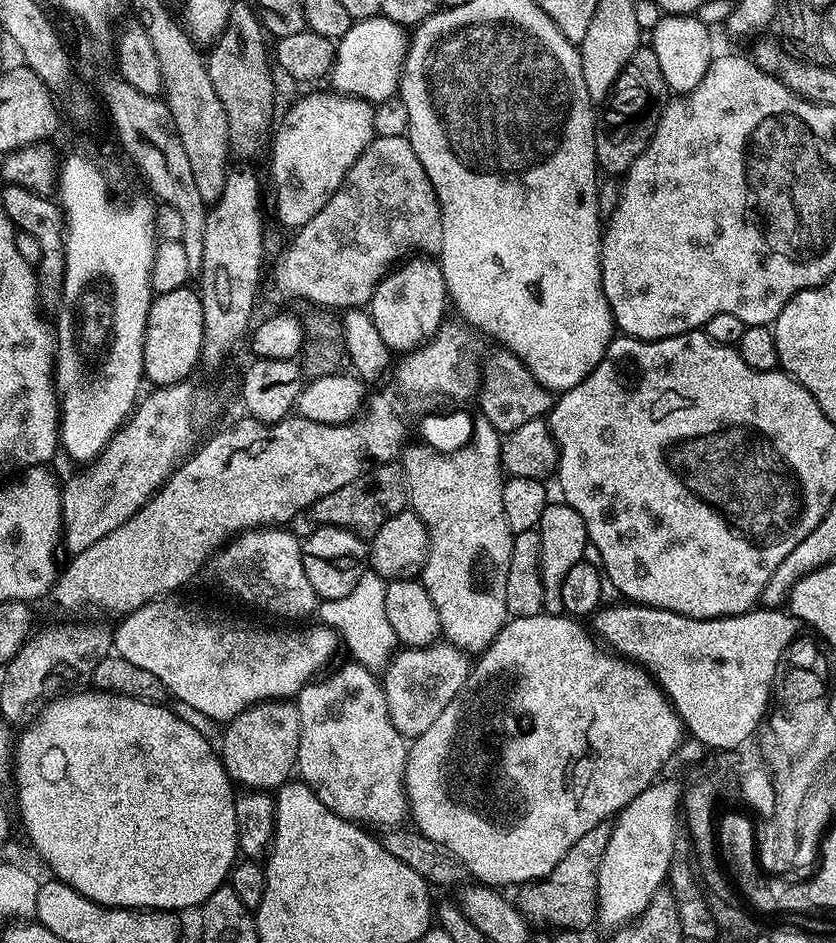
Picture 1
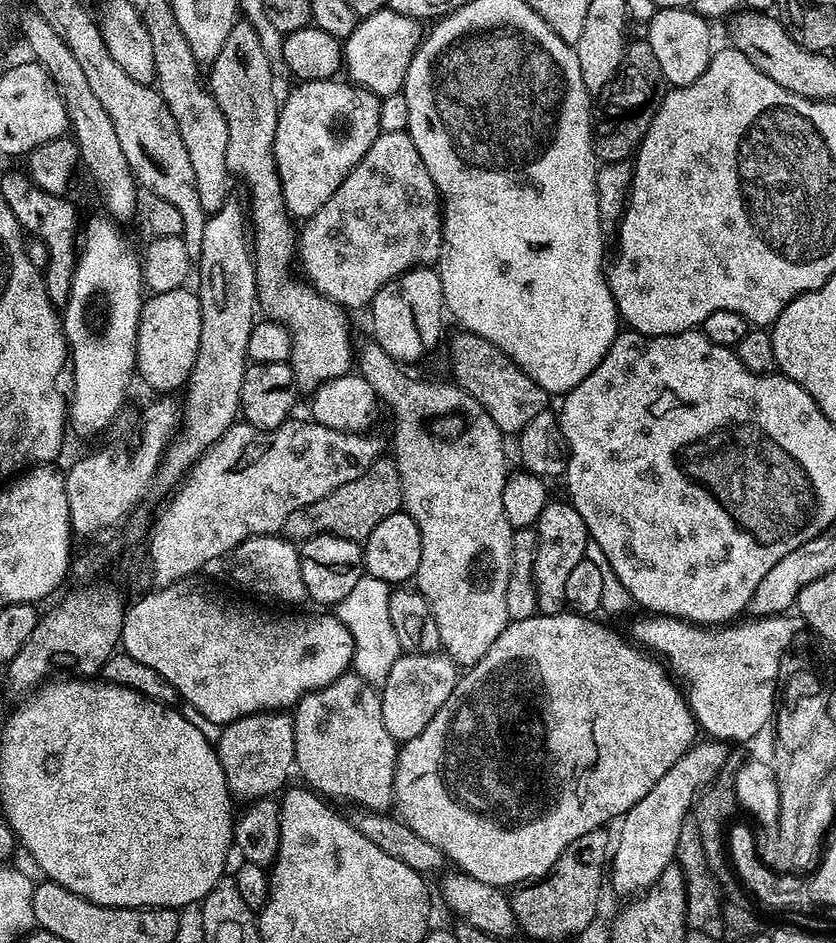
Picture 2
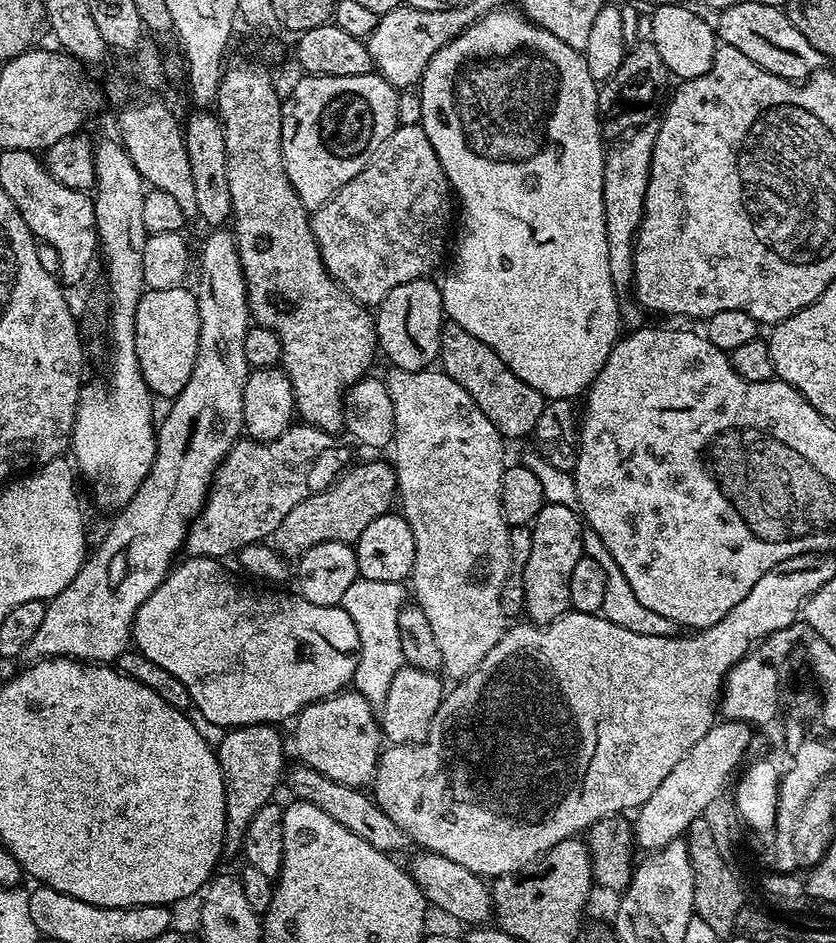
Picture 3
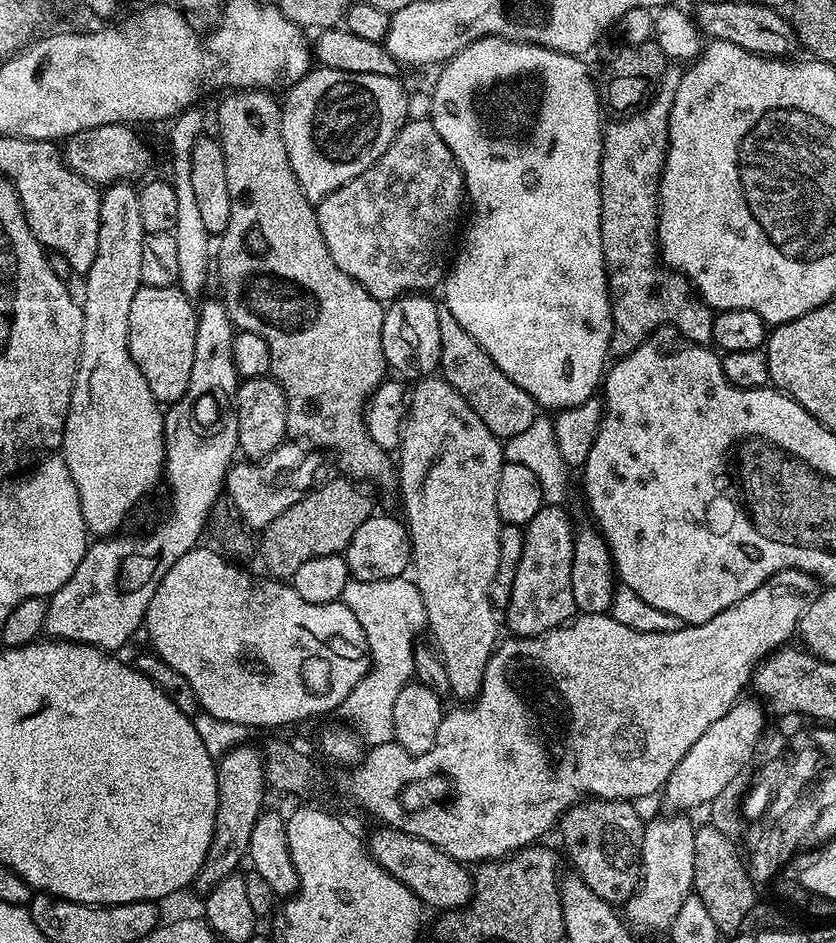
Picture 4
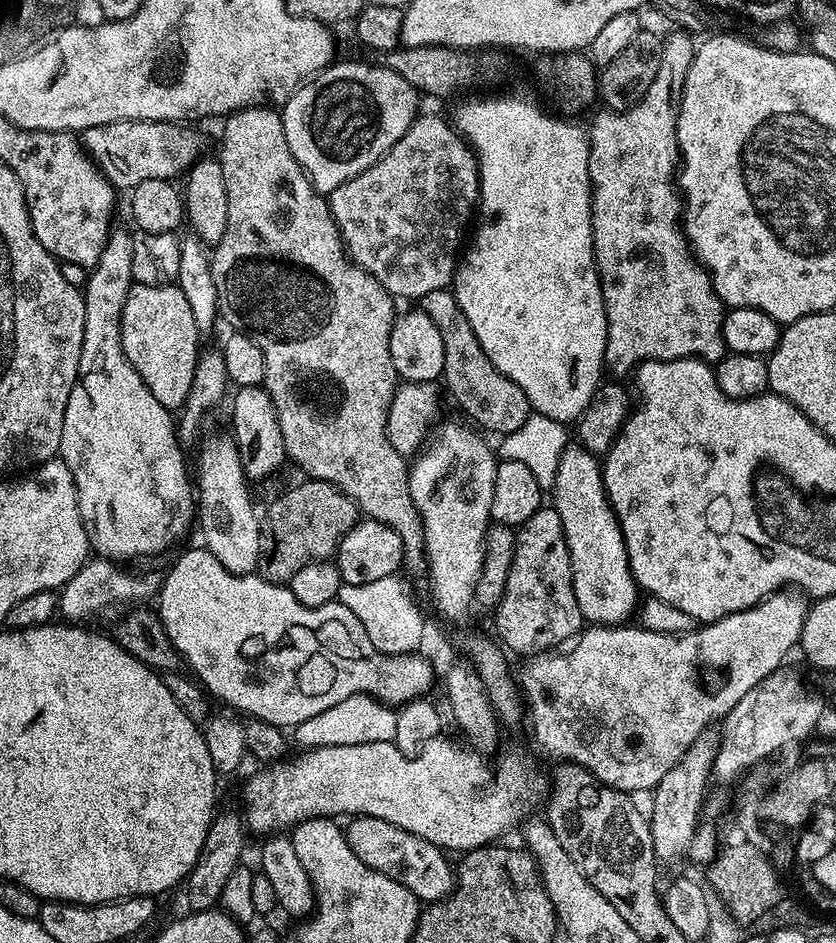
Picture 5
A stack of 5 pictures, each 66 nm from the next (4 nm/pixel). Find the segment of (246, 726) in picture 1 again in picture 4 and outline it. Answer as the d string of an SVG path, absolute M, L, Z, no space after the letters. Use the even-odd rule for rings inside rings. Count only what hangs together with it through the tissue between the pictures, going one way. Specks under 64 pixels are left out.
M251 743L240 744L225 756L219 757L216 766L218 778L218 814L214 822L214 838L210 840L210 850L206 852L206 862L198 870L194 888L201 894L207 894L222 882L222 878L233 875L240 863L245 863L250 833L254 822L258 822L260 813L265 811L264 792L266 793L266 773L264 770L264 753L259 747L252 748Z

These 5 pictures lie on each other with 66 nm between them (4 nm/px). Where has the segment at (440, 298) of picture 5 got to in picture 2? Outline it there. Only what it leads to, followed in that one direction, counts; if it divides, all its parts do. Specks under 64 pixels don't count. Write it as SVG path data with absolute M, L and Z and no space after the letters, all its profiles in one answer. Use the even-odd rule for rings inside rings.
M456 330L452 336L452 372L455 383L480 403L505 434L519 434L538 414L549 407L550 394L530 378L504 352L473 332Z

